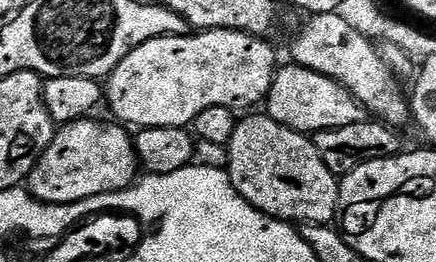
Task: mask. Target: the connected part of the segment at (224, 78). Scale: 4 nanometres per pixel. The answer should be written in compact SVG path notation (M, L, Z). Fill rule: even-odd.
M217 29L199 31L186 35L162 35L159 39L145 41L137 49L127 52L111 74L105 79L105 103L111 106L118 122L135 129L145 127L185 127L204 109L221 105L232 109L247 107L250 103L262 104L267 98L267 90L275 80L277 62L275 51L267 44L266 38L246 35L244 31Z

